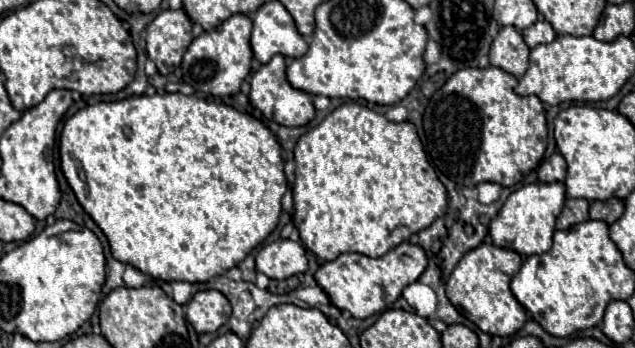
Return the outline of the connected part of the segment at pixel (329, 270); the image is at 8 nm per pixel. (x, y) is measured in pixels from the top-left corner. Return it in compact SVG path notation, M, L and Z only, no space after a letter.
M403 242L381 258L367 258L363 254L341 254L333 262L325 262L315 272L317 284L325 290L331 304L347 310L353 318L369 318L385 312L401 296L403 288L413 284L427 268L427 256L421 246Z

